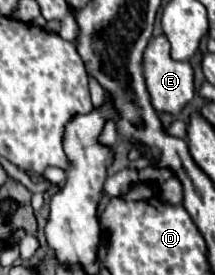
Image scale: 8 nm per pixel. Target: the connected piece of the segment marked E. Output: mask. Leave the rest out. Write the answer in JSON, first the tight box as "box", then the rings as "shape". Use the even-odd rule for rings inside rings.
{"box":[143,35,195,115],"shape":[[[157,35],[147,43],[147,49],[143,53],[143,71],[147,89],[151,95],[151,103],[157,109],[157,113],[173,113],[177,115],[195,95],[193,87],[193,69],[187,61],[175,61],[169,55],[169,41],[165,35]]]}

